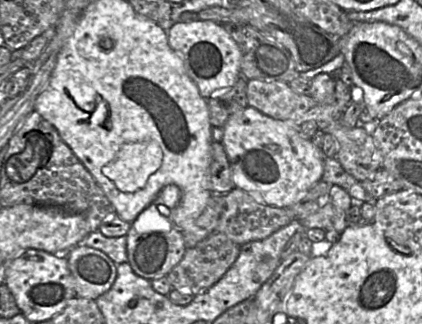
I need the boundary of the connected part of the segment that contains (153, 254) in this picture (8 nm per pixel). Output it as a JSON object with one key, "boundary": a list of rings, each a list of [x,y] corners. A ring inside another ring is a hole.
{"boundary":[[[171,222],[168,231],[139,234],[132,226],[126,236],[126,250],[132,270],[152,280],[166,276],[183,258],[186,247],[181,230]]]}

